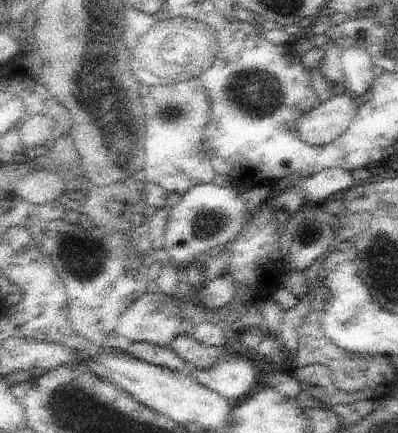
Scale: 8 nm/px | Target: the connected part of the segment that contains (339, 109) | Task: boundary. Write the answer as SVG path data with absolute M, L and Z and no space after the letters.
M348 91L333 94L330 99L304 113L297 124L302 140L324 146L342 136L358 112L354 99Z

